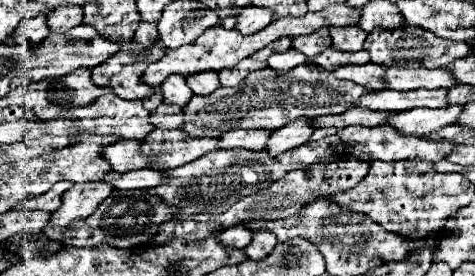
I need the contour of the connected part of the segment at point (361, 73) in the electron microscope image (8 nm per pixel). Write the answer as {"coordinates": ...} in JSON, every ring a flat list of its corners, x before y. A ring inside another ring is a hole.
{"coordinates":[[347,64,347,66,339,66,333,70,335,78,341,80,351,80,355,84,365,86,367,90,383,90,383,70,385,66,379,64,363,64,363,66,355,66,355,64]]}

